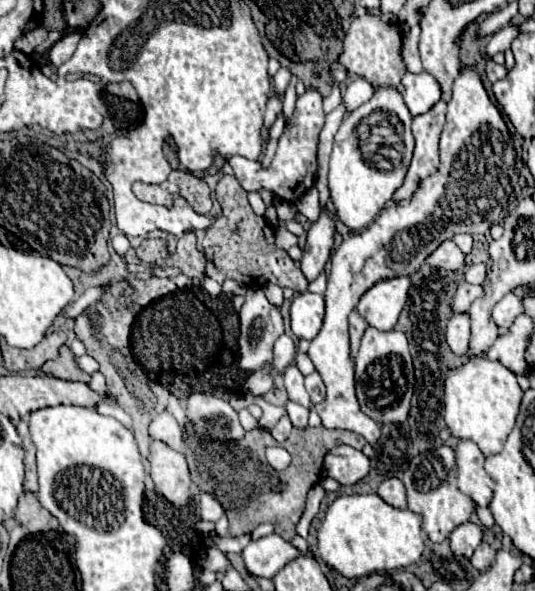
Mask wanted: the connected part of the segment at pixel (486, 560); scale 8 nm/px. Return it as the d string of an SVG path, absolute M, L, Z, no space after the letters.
M481 543L477 549L475 549L475 553L473 553L473 557L471 557L471 565L477 569L477 571L485 571L485 569L489 569L491 565L493 565L493 561L495 561L495 553L493 553L493 549L487 545L487 543Z

